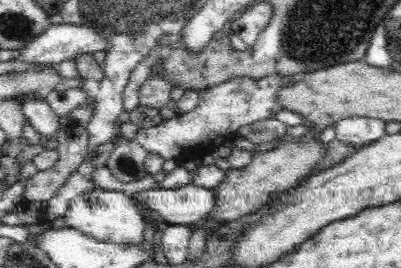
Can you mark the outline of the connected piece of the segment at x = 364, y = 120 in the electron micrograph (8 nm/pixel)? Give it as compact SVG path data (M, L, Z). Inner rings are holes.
M347 117L334 125L335 137L348 145L363 147L380 139L384 134L385 121L369 117Z

